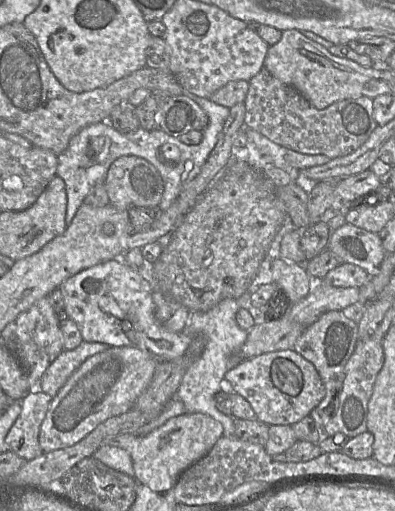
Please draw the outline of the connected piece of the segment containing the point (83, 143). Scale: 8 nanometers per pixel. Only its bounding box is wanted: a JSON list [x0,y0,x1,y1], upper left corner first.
[56,91,230,227]

